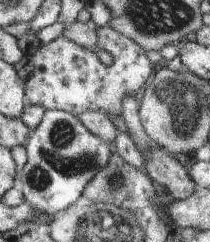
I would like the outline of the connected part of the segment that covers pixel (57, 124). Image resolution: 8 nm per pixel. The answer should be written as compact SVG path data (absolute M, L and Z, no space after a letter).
M46 110L38 126L30 131L24 144L26 163L16 175L22 202L37 210L37 215L56 215L73 203L80 203L85 184L104 166L110 156L108 147L91 135L71 114Z

